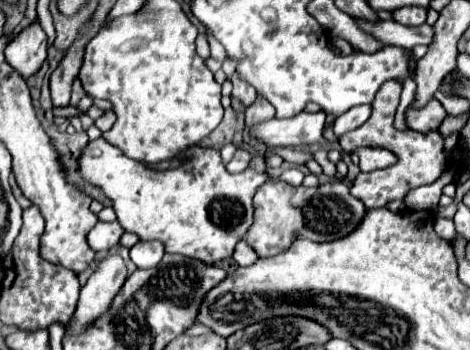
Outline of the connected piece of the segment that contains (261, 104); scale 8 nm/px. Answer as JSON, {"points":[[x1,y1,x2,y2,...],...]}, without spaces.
{"points":[[257,97,255,103,249,109,245,109,245,121,247,121,245,127,251,127,257,121,267,121,267,119,273,119,273,117,275,117,275,109,267,103,267,99]]}

